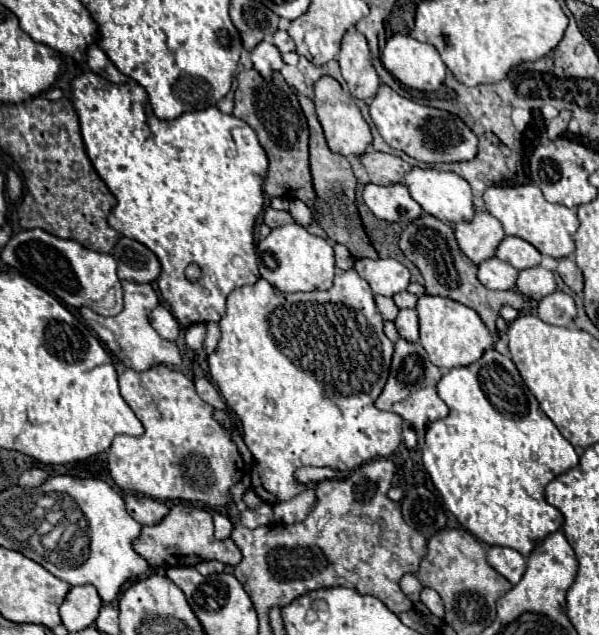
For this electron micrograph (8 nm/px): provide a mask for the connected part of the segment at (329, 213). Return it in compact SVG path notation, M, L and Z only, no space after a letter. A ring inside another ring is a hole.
M299 95L299 103L301 103L301 109L303 109L305 117L307 117L309 131L311 131L311 137L309 137L311 175L313 175L313 187L315 187L315 193L317 193L317 211L321 215L319 225L325 229L325 233L331 239L343 243L355 259L363 259L363 257L375 259L377 257L377 251L373 249L373 245L371 245L371 241L369 241L369 237L367 237L367 233L363 229L363 223L361 223L361 217L359 217L357 205L355 205L355 187L357 187L355 173L353 173L349 161L343 155L333 153L327 147L325 137L323 137L323 129L319 125L317 115L315 115L313 101L309 97Z

